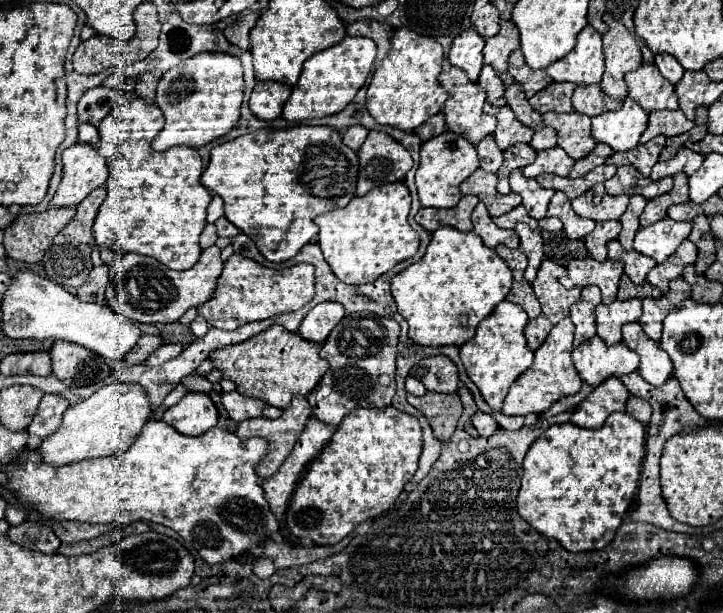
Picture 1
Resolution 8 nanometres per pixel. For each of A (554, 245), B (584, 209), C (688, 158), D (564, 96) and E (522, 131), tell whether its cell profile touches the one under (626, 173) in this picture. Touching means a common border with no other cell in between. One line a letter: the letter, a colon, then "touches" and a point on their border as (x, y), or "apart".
A: apart
B: touches (612, 194)
C: touches (660, 179)
D: apart
E: apart

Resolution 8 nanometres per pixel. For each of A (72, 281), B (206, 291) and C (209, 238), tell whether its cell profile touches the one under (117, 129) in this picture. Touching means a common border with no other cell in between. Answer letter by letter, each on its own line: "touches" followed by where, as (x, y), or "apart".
A: touches (96, 216)
B: touches (160, 261)
C: touches (199, 237)

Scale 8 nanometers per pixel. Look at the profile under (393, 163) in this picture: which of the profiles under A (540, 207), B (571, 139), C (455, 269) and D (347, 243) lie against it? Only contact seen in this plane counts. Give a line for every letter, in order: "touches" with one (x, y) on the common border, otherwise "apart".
A: apart
B: apart
C: apart
D: touches (378, 186)

